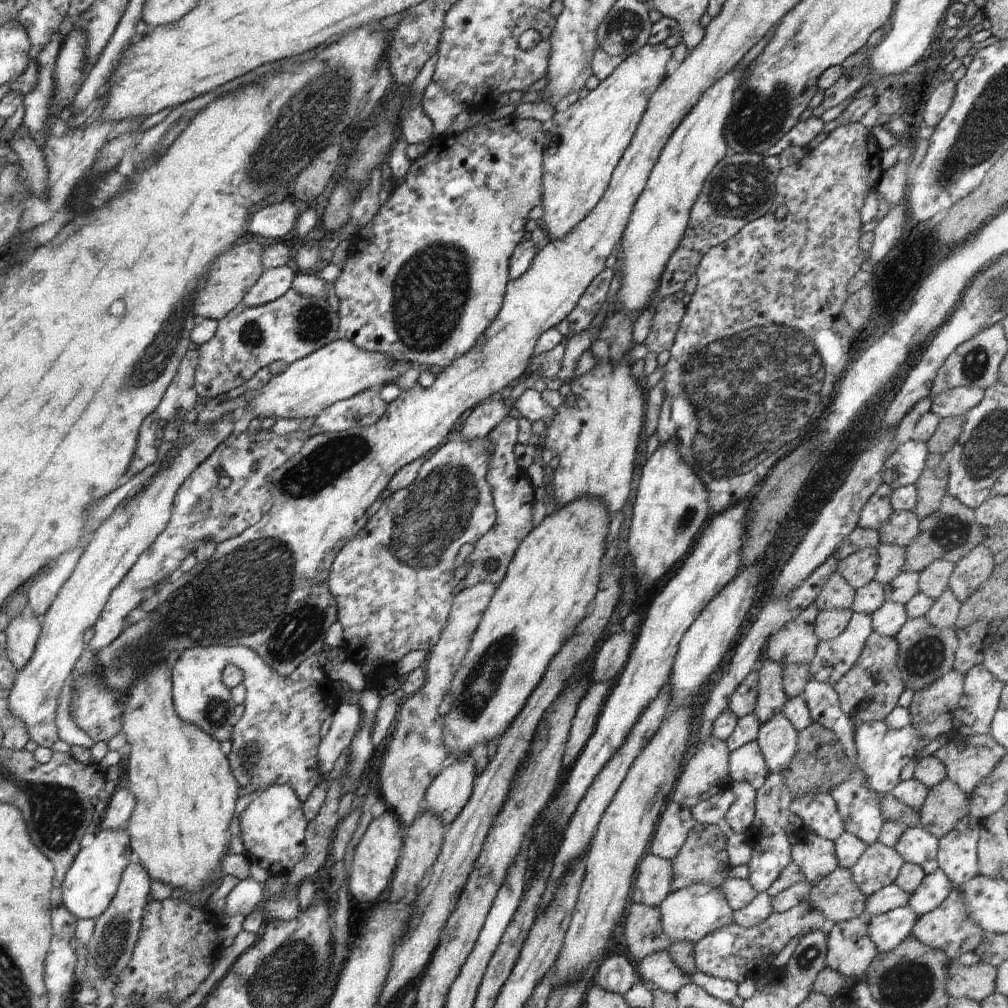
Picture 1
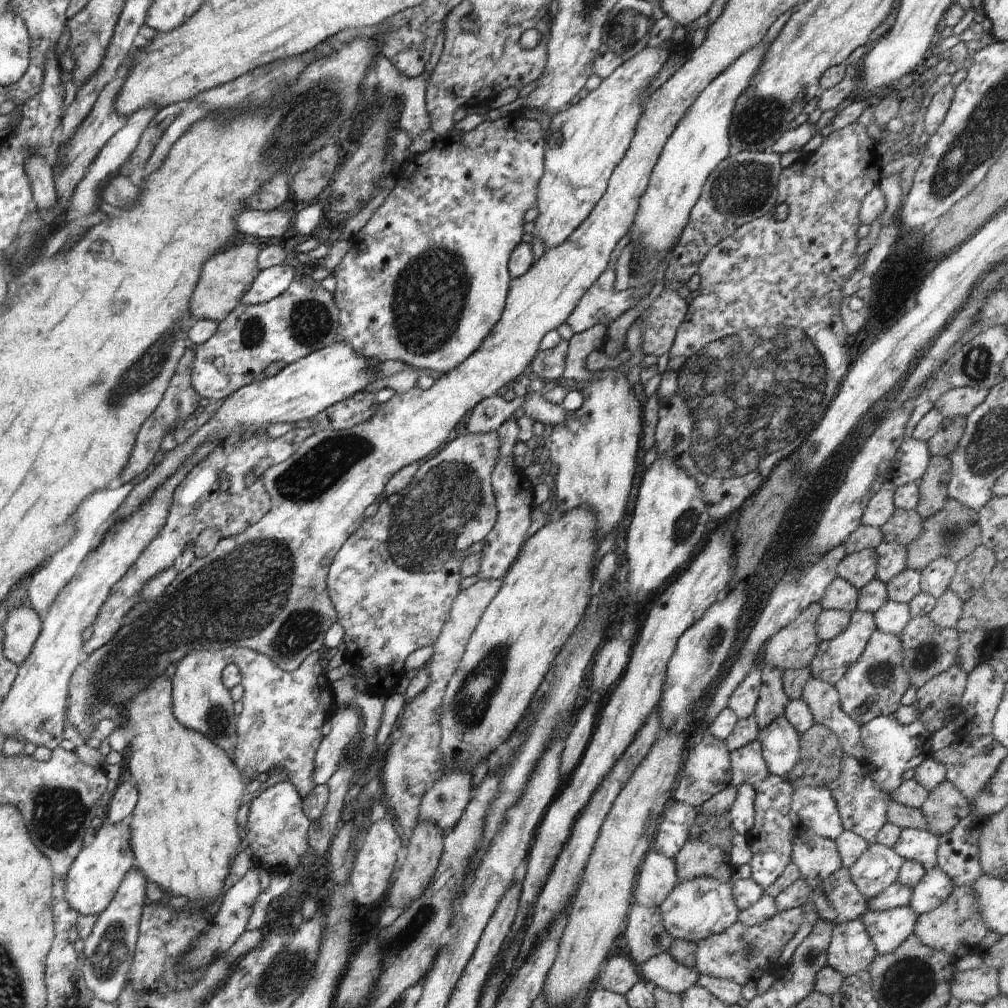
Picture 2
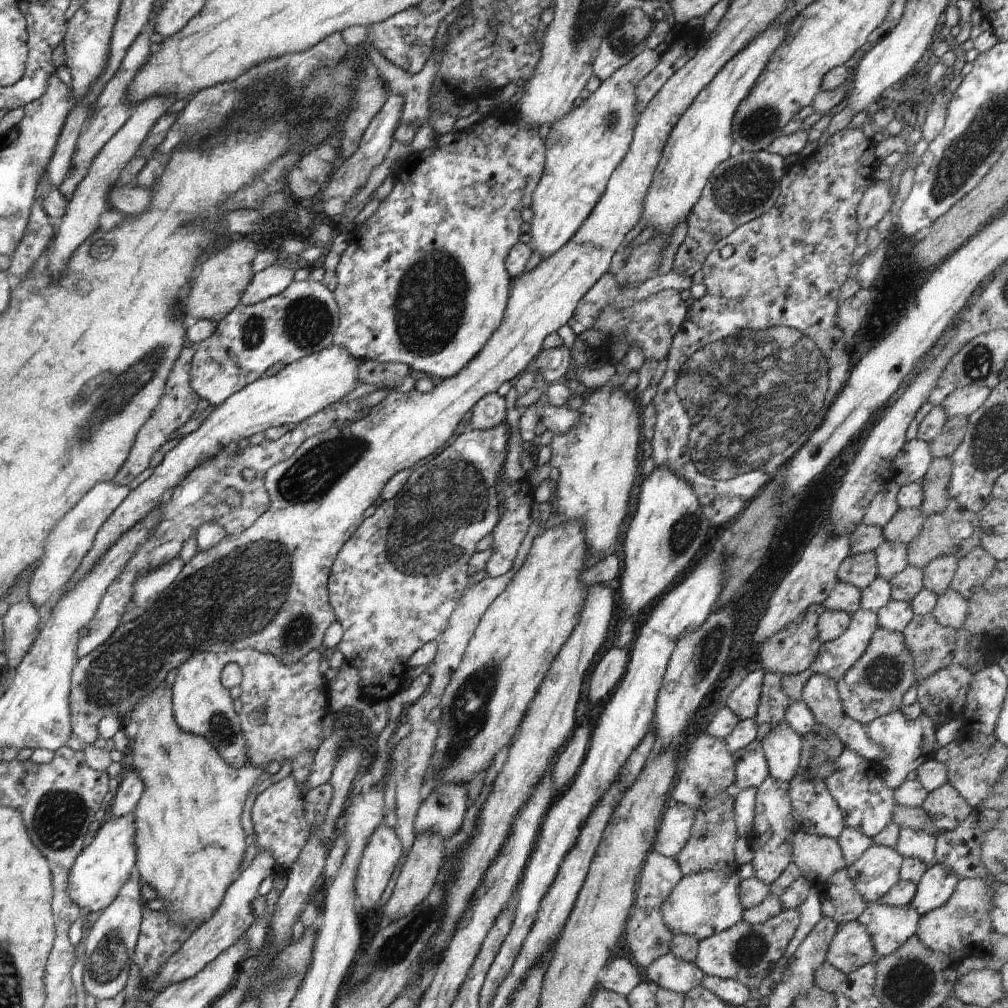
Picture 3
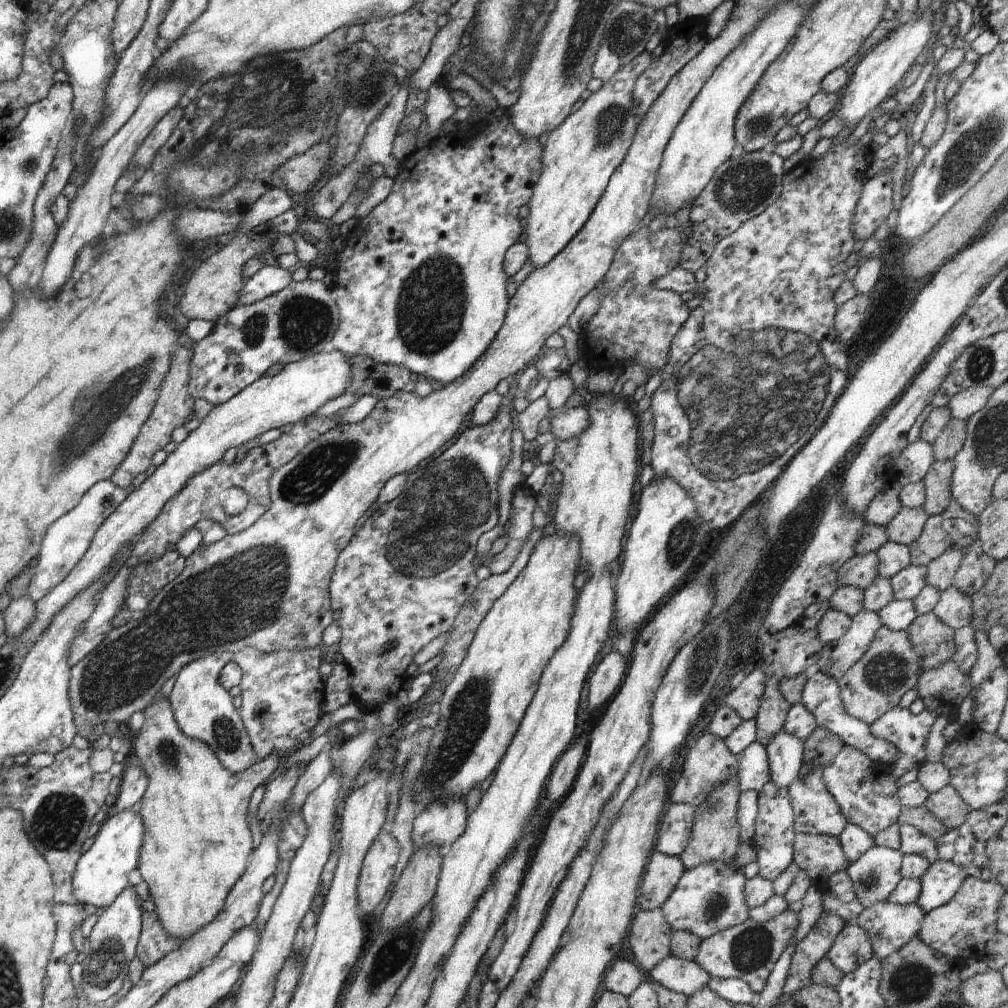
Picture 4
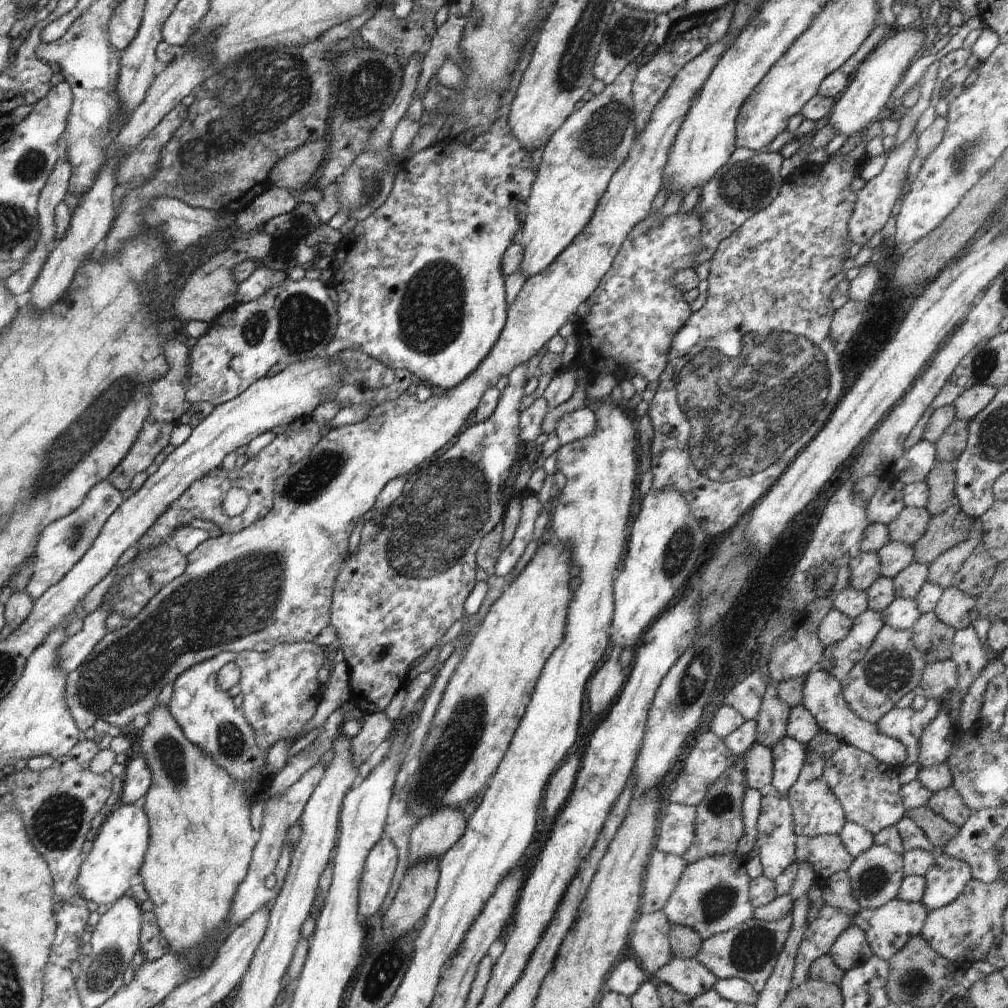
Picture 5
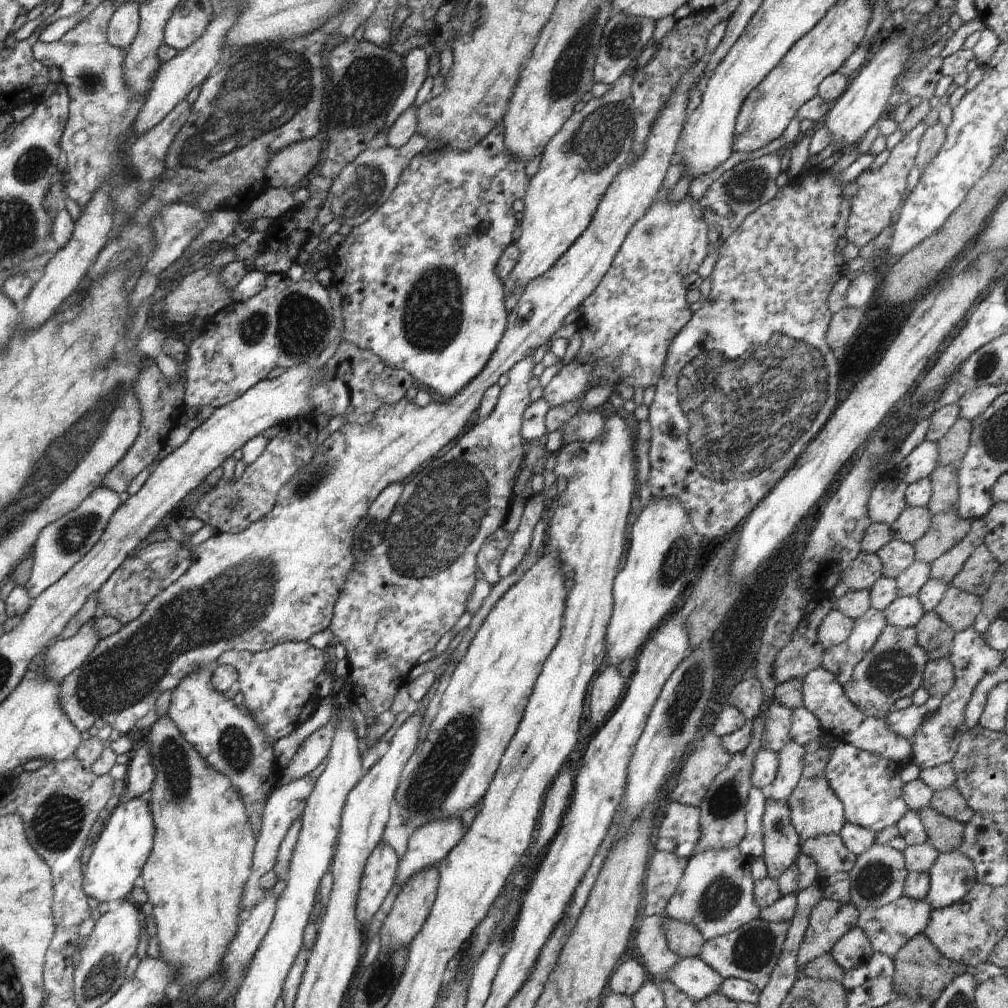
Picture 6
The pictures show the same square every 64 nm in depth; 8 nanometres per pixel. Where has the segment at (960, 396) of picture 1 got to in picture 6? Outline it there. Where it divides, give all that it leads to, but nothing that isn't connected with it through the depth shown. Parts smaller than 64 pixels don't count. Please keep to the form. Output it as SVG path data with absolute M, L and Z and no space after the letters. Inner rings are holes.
M992 385L974 387L974 390L963 394L962 398L956 402L960 409L959 418L973 421L994 402L995 398L998 398L998 395L1005 391L1005 385L1000 385L999 387Z

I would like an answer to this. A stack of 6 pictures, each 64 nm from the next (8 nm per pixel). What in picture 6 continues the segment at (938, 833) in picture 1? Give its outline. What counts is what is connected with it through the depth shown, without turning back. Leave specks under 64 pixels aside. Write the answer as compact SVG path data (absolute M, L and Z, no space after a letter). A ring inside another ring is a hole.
M954 785L950 788L933 792L929 806L938 811L938 814L957 820L962 824L970 822L975 813L966 804L966 800L962 798L960 791Z

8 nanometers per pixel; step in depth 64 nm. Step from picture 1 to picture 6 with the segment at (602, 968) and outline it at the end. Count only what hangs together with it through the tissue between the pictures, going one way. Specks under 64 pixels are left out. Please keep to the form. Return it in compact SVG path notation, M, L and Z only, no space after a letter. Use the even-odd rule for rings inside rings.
M630 959L614 969L609 978L607 991L632 997L649 979L646 969L636 960Z

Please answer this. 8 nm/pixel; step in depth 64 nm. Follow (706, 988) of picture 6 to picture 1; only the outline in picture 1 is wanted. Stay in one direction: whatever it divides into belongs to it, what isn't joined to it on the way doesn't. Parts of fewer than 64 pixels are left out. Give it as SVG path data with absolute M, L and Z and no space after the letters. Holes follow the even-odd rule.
M667 950L648 954L644 960L640 960L637 963L637 973L643 982L652 982L658 989L672 994L687 983L692 983L692 976L684 974L674 964Z

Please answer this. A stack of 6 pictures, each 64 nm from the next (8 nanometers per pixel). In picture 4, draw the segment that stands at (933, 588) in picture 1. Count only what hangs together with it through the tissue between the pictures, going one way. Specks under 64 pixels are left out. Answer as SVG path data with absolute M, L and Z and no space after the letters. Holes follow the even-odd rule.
M947 550L927 564L925 581L928 585L938 589L941 593L952 586L954 574L965 556L963 550Z

